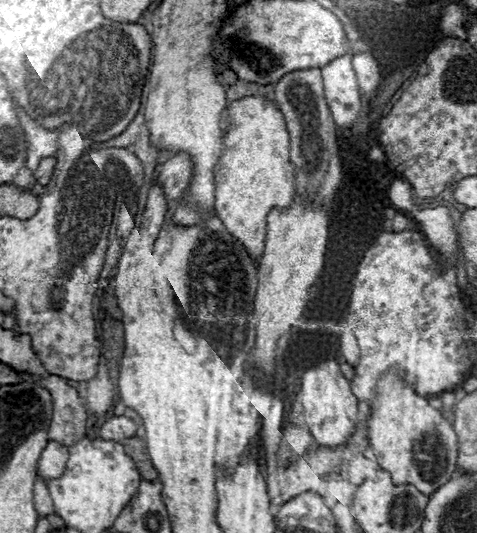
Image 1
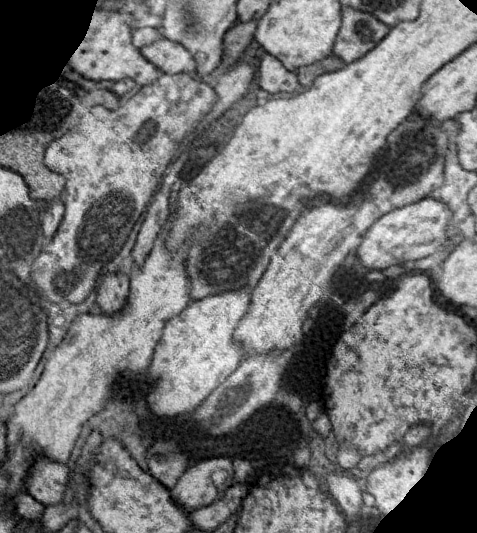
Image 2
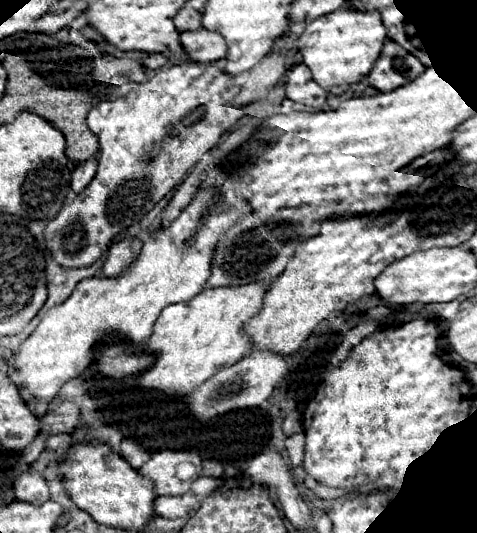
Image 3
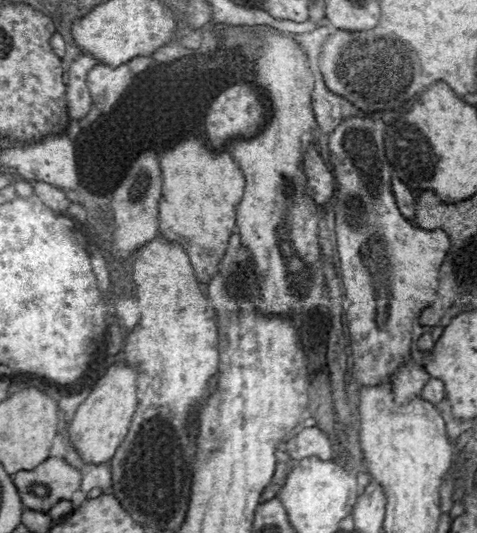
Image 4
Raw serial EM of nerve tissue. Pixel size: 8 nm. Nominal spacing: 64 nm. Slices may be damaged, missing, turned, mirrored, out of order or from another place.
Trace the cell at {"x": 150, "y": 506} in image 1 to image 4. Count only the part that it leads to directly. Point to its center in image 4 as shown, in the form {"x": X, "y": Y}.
{"x": 270, "y": 529}

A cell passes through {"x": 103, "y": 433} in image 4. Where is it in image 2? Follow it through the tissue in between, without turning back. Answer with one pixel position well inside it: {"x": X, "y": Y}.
{"x": 411, "y": 231}

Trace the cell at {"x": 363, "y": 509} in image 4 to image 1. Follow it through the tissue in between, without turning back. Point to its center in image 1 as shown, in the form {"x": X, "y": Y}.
{"x": 52, "y": 462}

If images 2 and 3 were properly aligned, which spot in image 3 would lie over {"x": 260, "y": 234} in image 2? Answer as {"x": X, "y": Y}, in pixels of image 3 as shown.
{"x": 281, "y": 243}

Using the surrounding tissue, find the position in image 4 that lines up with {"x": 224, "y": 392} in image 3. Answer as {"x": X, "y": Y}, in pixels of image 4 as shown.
{"x": 143, "y": 175}

